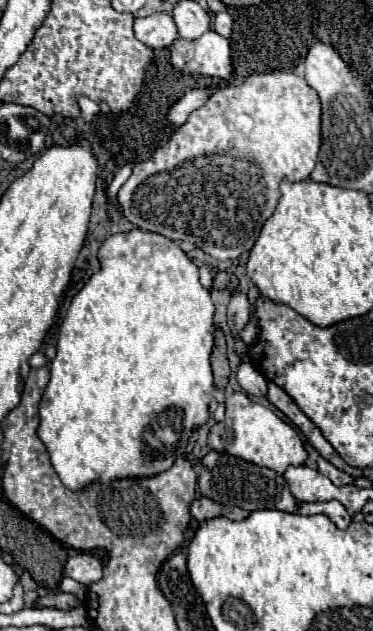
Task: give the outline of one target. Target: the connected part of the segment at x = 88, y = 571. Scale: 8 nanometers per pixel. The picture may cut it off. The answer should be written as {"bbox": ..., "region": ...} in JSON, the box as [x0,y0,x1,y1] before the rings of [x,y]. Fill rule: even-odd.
{"bbox":[65,551,101,585],"region":[[[71,551],[69,559],[65,563],[65,575],[79,581],[81,585],[91,585],[95,581],[101,579],[101,561],[95,559],[89,553],[81,553],[81,551]]]}

